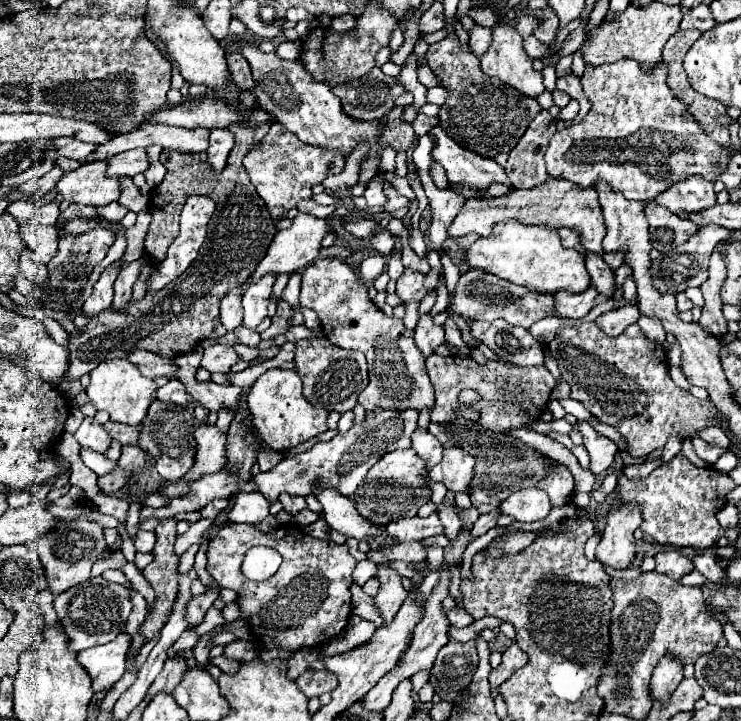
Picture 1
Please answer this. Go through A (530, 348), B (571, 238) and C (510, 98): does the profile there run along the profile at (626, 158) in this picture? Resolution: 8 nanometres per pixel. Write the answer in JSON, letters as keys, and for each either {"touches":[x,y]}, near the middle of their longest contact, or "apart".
{"A":"apart","B":"apart","C":"apart"}

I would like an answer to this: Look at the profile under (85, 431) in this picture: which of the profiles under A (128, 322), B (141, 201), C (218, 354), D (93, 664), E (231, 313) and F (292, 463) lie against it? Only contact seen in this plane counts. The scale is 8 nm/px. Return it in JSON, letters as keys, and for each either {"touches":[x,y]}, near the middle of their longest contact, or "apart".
{"A":"apart","B":"apart","C":"apart","D":"apart","E":"apart","F":"apart"}

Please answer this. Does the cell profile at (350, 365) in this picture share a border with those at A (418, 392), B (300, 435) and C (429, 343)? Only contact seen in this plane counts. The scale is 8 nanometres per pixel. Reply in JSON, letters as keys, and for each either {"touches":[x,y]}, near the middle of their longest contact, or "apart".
{"A":{"touches":[354,350]},"B":{"touches":[303,394]},"C":"apart"}

